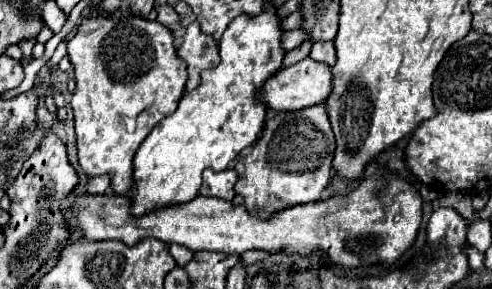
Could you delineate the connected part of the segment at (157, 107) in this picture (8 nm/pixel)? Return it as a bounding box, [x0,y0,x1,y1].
[67,18,187,194]

